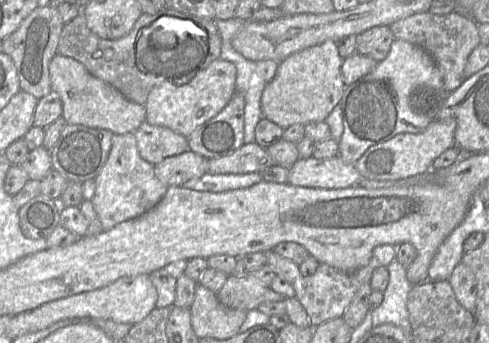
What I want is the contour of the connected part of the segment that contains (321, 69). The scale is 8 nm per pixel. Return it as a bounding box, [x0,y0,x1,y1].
[263,40,345,129]

